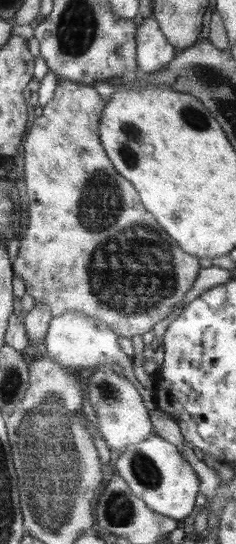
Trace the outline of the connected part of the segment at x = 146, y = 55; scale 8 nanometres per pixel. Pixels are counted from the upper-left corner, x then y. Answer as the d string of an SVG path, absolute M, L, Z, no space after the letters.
M145 17L134 34L138 73L158 72L175 56L173 48L159 30L153 17Z

